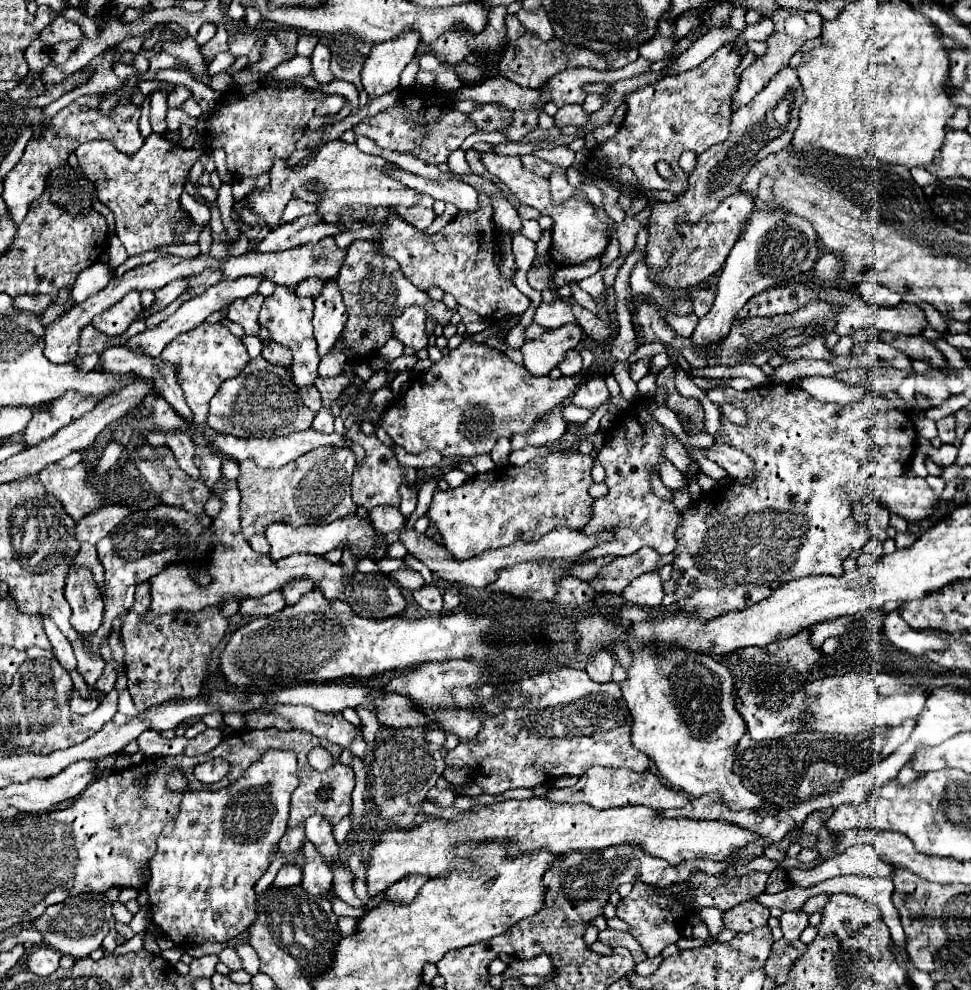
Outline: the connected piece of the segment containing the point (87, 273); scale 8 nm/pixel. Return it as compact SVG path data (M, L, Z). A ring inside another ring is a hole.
M104 263L90 265L80 273L80 281L76 281L72 289L72 301L74 303L86 301L90 295L96 295L98 291L102 291L110 283L110 279L112 279L112 269L108 265Z

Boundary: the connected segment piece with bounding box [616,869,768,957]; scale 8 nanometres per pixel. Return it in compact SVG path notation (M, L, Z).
M696 869L686 883L684 891L678 893L662 893L662 887L636 883L632 893L620 901L616 907L618 917L630 925L632 937L642 945L648 957L660 955L664 947L670 943L676 943L682 937L682 927L686 925L686 919L690 919L694 913L698 913L702 907L716 907L728 911L744 901L754 899L764 891L764 885L768 881L768 873L764 871L750 871L740 877L728 877L728 875L708 875L700 869Z

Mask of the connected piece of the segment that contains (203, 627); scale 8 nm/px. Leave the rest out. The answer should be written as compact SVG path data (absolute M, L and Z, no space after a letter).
M144 581L136 587L136 601L122 619L128 691L138 711L146 711L152 705L172 701L172 697L196 697L202 687L208 657L220 645L228 629L228 619L220 615L220 605L202 609L200 613L160 615L152 623L144 625L140 617L148 611L148 605L150 585Z

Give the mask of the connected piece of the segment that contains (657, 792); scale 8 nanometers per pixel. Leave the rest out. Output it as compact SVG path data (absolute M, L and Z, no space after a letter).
M592 767L588 773L580 777L580 781L570 789L548 789L542 797L548 803L588 803L596 809L614 809L622 805L646 805L652 809L676 809L684 807L690 797L686 797L682 791L668 789L656 773L652 771L628 771L628 769L606 769L606 767Z

